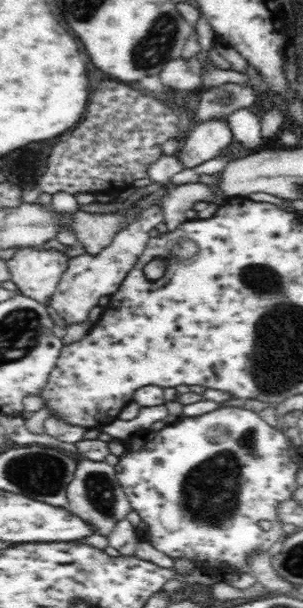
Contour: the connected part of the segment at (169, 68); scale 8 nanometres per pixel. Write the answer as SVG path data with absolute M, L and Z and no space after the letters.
M196 57L169 60L157 75L164 86L178 92L188 92L202 87L201 63Z

